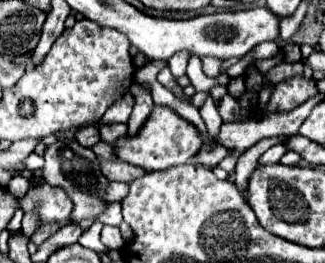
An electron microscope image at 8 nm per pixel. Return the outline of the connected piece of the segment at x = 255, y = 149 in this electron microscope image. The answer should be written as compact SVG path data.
M274 136L274 138L264 138L260 140L258 144L254 144L252 148L248 148L240 158L238 158L238 164L236 164L236 180L234 184L246 194L246 182L248 182L248 176L254 172L254 168L258 166L258 158L270 148L270 146L276 146L276 144L282 144L286 142L290 136Z

